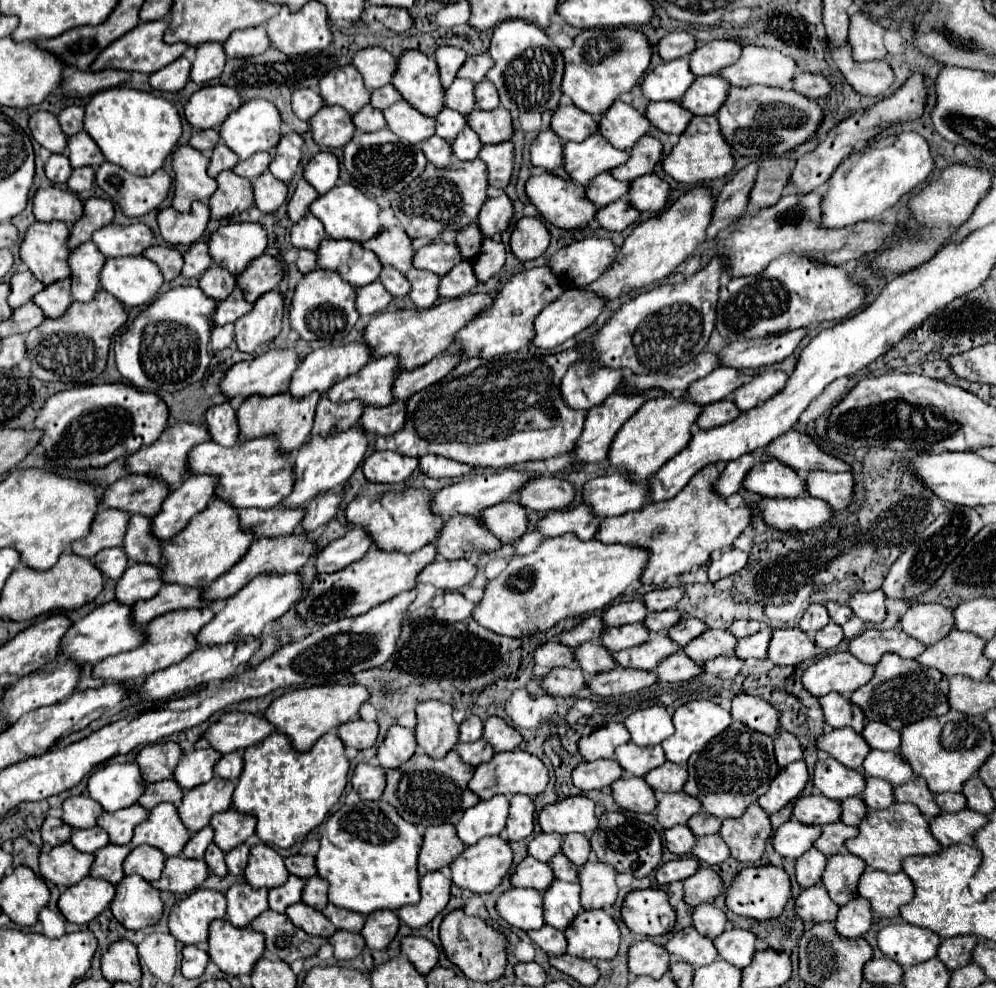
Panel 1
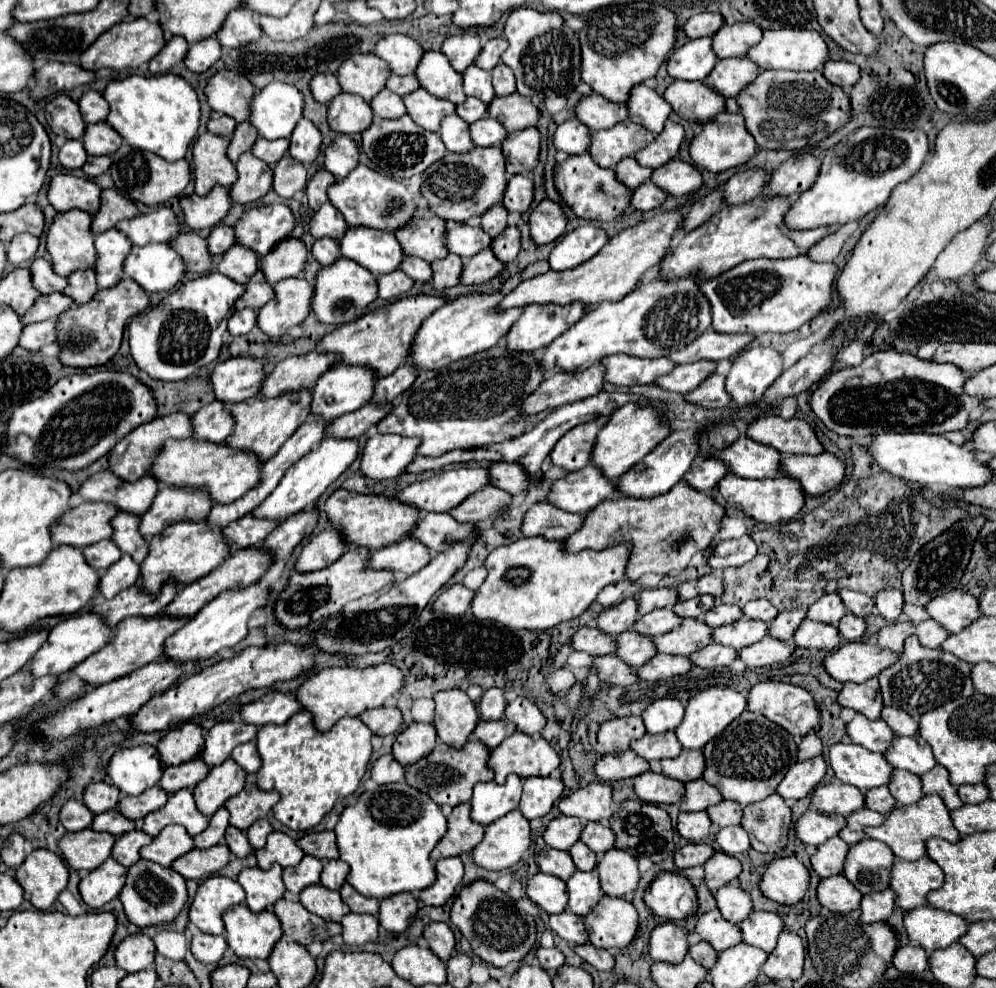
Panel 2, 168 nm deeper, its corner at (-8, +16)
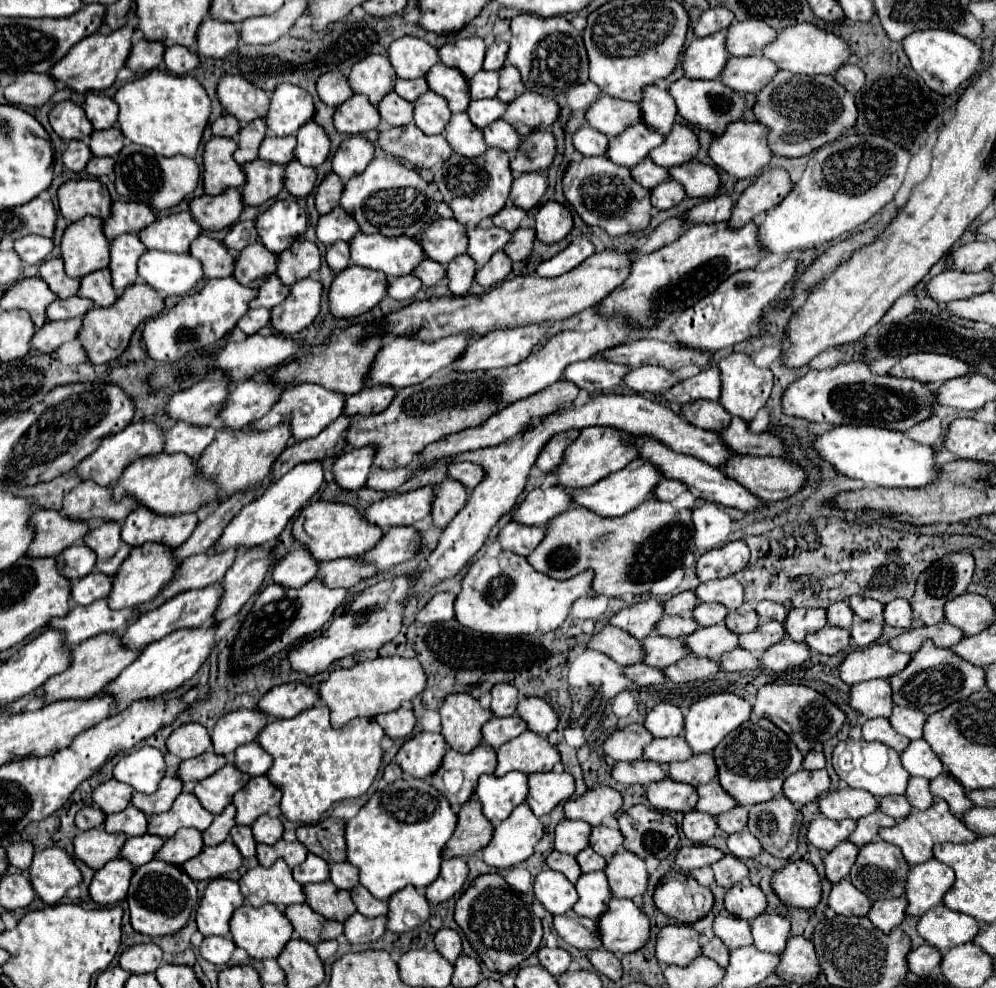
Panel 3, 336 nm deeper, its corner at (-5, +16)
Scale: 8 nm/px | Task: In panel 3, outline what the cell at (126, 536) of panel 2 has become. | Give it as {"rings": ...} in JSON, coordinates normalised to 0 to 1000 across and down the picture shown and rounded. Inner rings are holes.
{"rings":[[[102,528],[92,534],[88,543],[84,543],[84,551],[96,559],[96,577],[104,581],[114,581],[131,559],[131,553],[120,545],[118,528]]]}

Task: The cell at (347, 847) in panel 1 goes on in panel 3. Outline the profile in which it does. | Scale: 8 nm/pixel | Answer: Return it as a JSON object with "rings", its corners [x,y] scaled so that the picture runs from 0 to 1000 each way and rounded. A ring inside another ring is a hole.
{"rings":[[[406,787],[390,798],[373,804],[369,814],[349,832],[347,836],[347,854],[349,854],[349,872],[361,879],[361,895],[367,897],[380,911],[390,911],[396,903],[414,895],[418,899],[428,899],[442,885],[444,858],[452,850],[458,838],[460,826],[452,818],[452,812],[434,796],[432,789]]]}

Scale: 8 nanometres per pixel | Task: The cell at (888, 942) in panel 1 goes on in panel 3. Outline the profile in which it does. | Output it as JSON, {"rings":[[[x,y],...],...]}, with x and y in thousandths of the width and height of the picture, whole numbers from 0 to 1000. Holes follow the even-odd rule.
{"rings":[[[948,915],[932,921],[922,933],[922,945],[936,957],[940,957],[946,966],[964,957],[968,953],[976,953],[984,943],[984,935],[980,929],[972,925],[958,923]]]}

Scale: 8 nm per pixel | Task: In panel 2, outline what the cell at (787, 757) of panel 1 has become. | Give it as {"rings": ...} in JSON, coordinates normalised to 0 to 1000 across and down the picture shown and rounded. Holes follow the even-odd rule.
{"rings":[[[812,741],[812,743],[810,743],[810,745],[806,745],[806,747],[804,747],[804,751],[802,751],[800,767],[802,767],[802,769],[812,769],[812,767],[816,767],[816,765],[824,763],[824,759],[826,759],[824,749],[820,747],[820,743],[818,743],[818,741]]]}

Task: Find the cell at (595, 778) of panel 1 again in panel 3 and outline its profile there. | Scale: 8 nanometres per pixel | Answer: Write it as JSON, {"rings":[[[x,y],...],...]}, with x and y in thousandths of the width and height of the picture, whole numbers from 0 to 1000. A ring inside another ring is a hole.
{"rings":[[[637,769],[637,771],[620,771],[614,779],[616,789],[620,789],[622,794],[641,794],[641,796],[651,796],[655,791],[663,791],[673,787],[671,781],[655,771],[655,769]]]}

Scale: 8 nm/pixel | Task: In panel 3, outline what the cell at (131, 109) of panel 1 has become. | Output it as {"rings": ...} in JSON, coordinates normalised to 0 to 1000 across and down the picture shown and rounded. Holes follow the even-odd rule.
{"rings":[[[153,71],[151,75],[124,85],[114,103],[120,107],[118,126],[129,142],[153,150],[161,158],[195,158],[211,119],[211,99],[205,87],[193,77],[173,77]]]}

